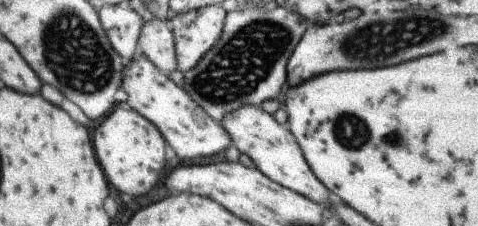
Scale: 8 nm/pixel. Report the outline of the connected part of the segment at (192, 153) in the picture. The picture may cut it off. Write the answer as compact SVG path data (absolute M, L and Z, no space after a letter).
M142 53L131 60L124 61L121 69L119 88L125 93L125 102L134 111L144 116L160 132L180 161L200 161L202 157L210 157L215 153L222 153L224 149L231 145L228 134L222 126L215 122L201 107L192 101L192 98L181 87L178 87L168 78L162 70L159 70Z

